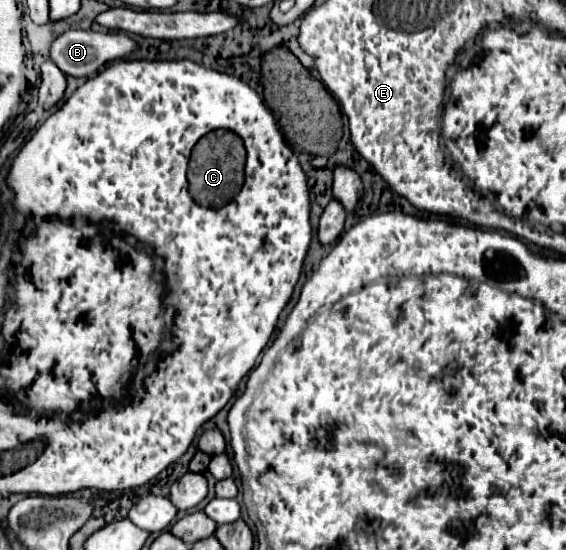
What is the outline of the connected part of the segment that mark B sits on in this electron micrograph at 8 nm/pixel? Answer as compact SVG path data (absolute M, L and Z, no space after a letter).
M65 31L61 33L53 43L49 51L49 59L65 73L73 77L89 77L93 75L101 65L121 59L127 53L137 49L137 43L129 39L123 33L95 33L95 31Z

